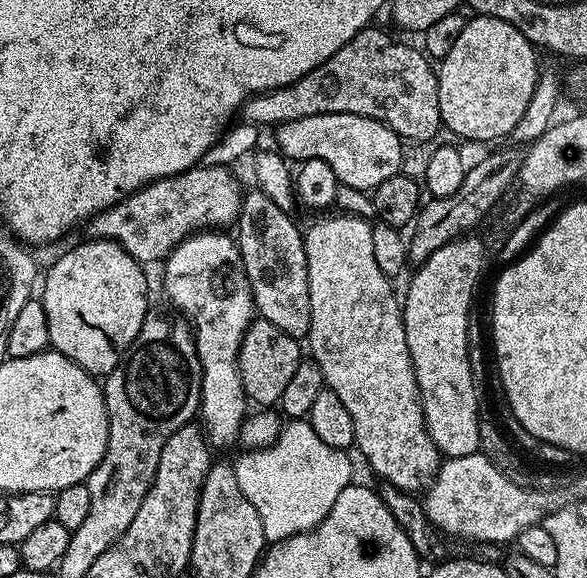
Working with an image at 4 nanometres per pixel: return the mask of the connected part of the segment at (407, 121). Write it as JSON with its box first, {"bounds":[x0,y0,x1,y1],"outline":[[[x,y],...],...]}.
{"bounds":[240,26,444,142],"outline":[[[375,26],[361,28],[354,37],[328,62],[316,66],[304,78],[292,82],[288,86],[280,86],[271,92],[259,92],[250,97],[240,109],[240,116],[245,123],[265,126],[287,124],[296,118],[308,118],[321,112],[339,112],[340,114],[360,114],[364,118],[372,118],[376,122],[384,122],[397,136],[406,142],[434,140],[437,132],[443,131],[444,125],[440,114],[440,94],[438,93],[438,73],[435,65],[417,47],[401,44],[393,40],[386,32]]]}

